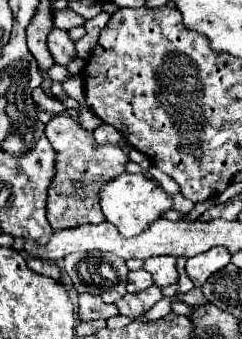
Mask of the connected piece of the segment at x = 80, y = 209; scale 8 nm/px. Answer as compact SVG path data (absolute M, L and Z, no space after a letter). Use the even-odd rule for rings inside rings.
M55 115L45 127L45 135L55 149L55 175L47 189L47 221L51 229L61 231L85 223L103 223L105 215L99 207L99 191L125 171L127 153L115 143L97 145L93 133L85 131L69 115ZM75 181L81 181L81 187L75 187Z

